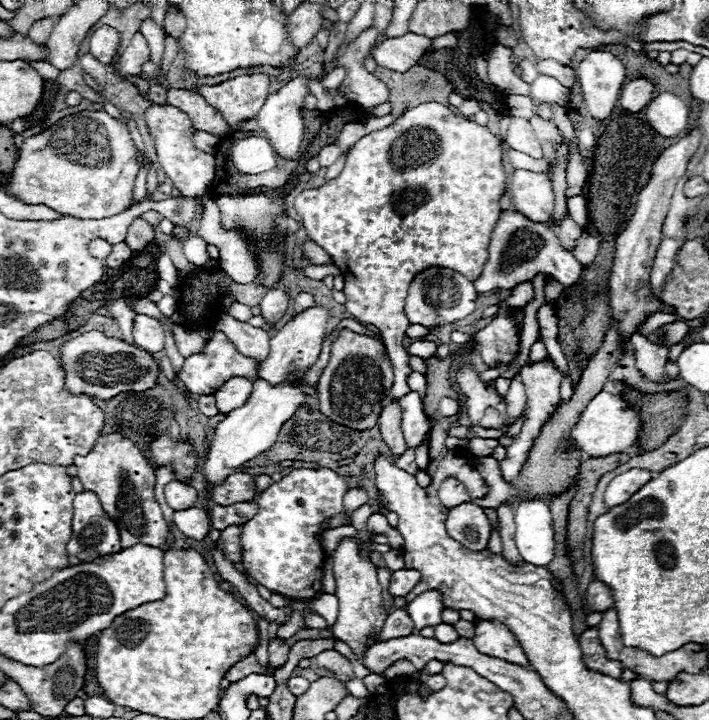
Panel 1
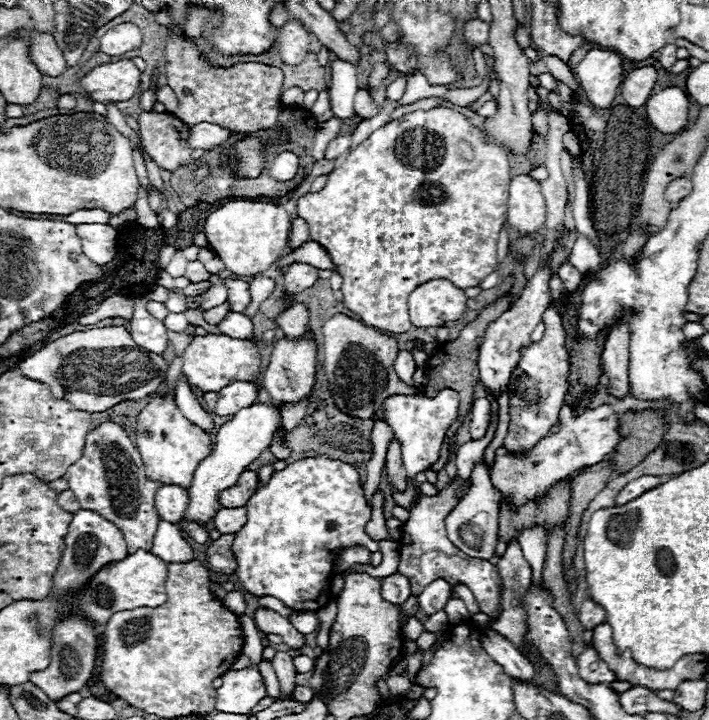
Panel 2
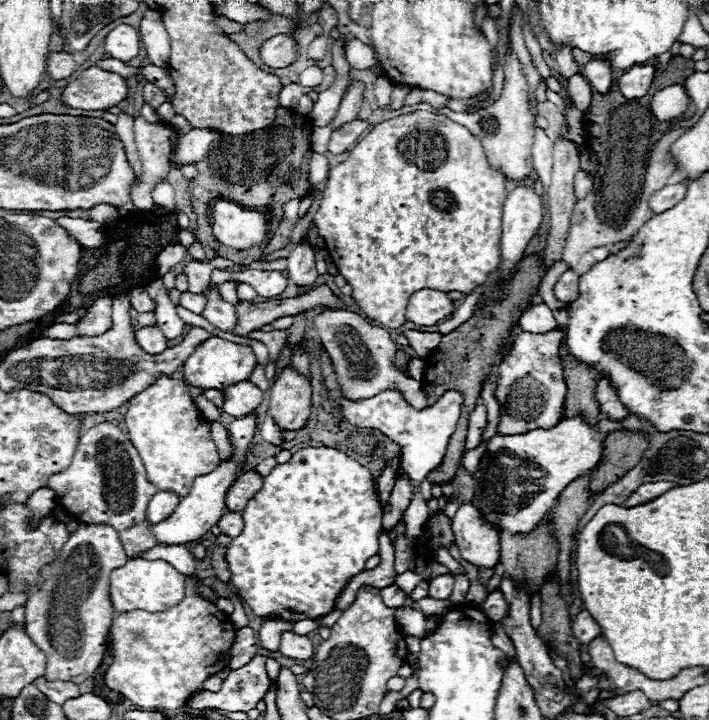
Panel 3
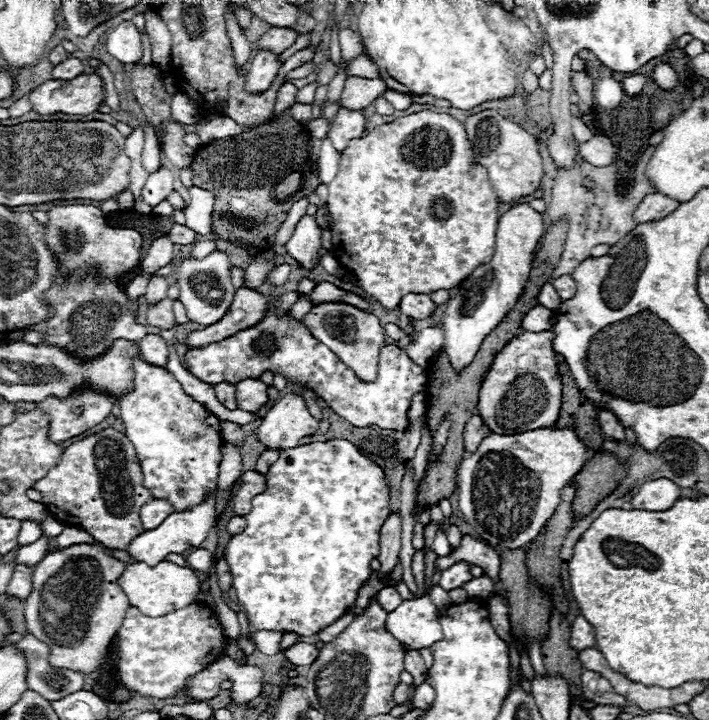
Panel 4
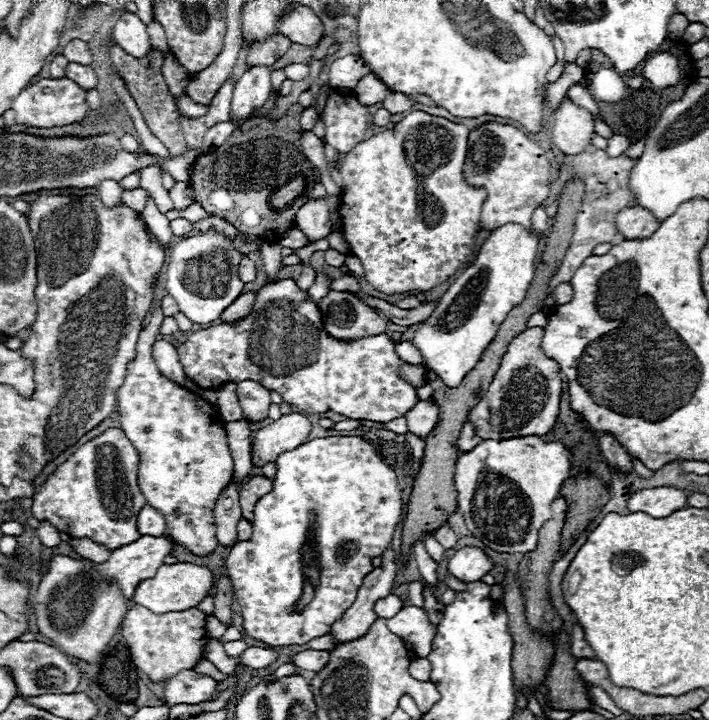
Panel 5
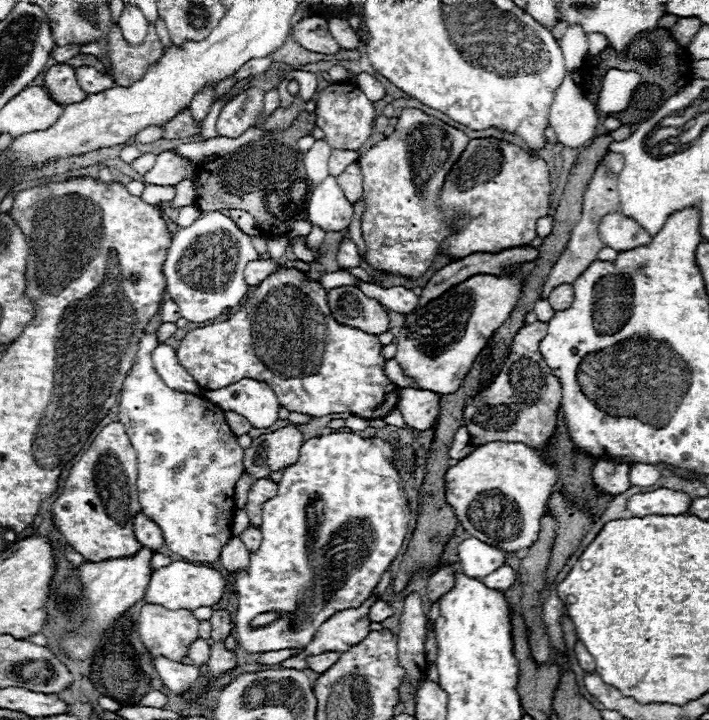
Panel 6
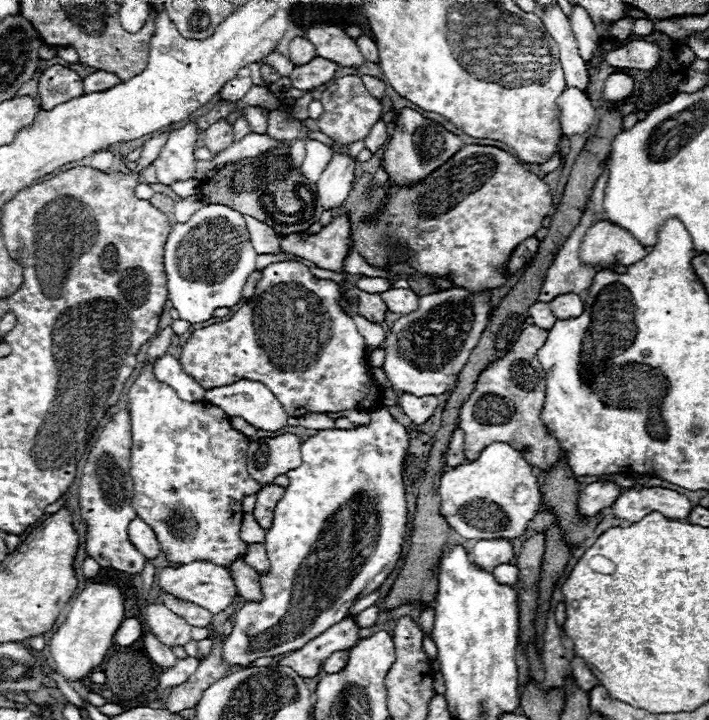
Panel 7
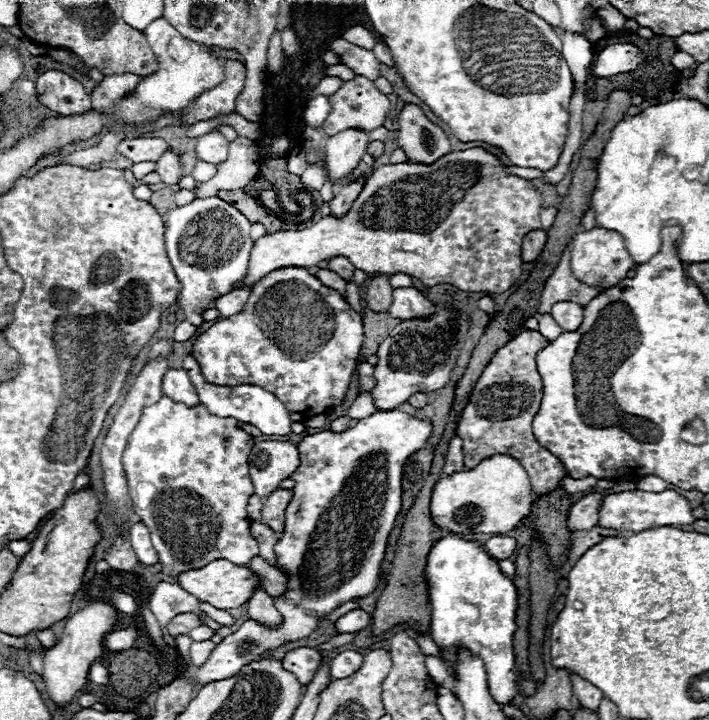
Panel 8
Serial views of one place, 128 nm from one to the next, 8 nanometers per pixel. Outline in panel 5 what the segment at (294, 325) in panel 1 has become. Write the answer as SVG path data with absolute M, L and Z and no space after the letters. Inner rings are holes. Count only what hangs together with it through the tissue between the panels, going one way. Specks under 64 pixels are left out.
M298 412L284 414L272 424L260 428L254 434L254 444L252 444L254 466L262 466L264 462L274 462L278 454L294 450L296 446L304 444L310 430L312 430L310 420Z

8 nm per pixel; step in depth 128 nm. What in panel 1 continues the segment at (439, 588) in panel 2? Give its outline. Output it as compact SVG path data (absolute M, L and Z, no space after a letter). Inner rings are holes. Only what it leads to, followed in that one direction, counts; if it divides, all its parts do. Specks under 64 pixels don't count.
M436 590L420 594L406 608L410 620L414 622L414 632L420 632L426 626L438 626L442 622L442 610L442 596Z

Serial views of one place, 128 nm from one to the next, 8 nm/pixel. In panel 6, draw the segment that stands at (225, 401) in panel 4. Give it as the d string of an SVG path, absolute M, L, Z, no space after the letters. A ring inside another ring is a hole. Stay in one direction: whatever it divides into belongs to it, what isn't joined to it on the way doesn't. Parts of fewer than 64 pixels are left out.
M226 410L224 418L226 418L226 422L234 434L246 434L252 428L252 424L246 418L242 418L240 414L234 414L232 410Z

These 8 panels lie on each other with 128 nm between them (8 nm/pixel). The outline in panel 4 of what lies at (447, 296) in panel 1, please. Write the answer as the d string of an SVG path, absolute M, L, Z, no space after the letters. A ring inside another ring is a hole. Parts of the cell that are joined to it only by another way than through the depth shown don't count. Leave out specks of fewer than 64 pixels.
M410 292L400 302L400 312L412 320L424 320L424 318L432 316L436 312L436 308L438 308L438 304L434 304L428 294Z

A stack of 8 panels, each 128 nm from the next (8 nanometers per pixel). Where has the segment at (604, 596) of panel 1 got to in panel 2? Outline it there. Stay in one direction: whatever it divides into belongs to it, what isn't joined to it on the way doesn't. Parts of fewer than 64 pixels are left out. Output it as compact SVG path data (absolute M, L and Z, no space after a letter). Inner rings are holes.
M586 598L580 608L578 618L584 628L596 628L600 622L606 620L606 610L602 606L598 606L592 598Z

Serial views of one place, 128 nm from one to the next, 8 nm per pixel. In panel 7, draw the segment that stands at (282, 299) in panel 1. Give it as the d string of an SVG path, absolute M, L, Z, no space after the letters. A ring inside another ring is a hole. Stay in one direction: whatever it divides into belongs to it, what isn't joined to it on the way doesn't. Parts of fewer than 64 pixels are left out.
M333 154L328 168L316 182L316 202L324 210L338 210L352 190L354 160L348 156Z

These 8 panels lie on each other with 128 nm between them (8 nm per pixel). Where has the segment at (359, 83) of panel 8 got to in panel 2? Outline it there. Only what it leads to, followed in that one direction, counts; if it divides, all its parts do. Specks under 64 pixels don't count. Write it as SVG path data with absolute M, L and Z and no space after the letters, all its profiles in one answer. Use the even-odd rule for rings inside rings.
M344 134L344 136L334 138L334 140L328 144L324 158L326 158L326 160L336 160L336 158L340 158L340 156L350 148L350 138L352 138L350 134Z

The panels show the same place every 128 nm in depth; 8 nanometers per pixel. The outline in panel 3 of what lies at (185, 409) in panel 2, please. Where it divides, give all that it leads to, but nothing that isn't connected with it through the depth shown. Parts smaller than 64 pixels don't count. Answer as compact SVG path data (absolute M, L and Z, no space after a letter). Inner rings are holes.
M208 422L210 426L210 434L216 442L216 448L218 448L218 454L220 458L228 458L232 454L232 442L230 442L230 432L220 424L220 422Z

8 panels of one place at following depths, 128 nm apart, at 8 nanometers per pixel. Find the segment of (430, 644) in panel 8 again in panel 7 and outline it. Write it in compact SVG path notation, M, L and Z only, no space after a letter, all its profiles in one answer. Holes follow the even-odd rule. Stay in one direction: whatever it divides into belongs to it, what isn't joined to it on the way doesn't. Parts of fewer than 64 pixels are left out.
M428 604L428 606L420 612L420 616L418 616L416 622L420 624L420 628L422 628L424 634L431 635L434 622L434 608L432 608L432 604Z

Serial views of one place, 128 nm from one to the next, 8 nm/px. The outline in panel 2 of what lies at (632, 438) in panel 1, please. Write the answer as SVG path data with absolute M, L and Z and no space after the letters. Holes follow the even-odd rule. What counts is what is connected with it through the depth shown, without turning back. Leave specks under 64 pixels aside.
M563 404L560 410L560 426L552 436L542 438L528 456L512 456L504 446L496 450L496 464L490 470L492 484L502 492L502 496L512 496L514 504L524 504L524 500L534 498L536 494L544 494L550 484L562 480L576 472L578 468L592 466L608 458L622 440L620 436L620 420L610 404L588 408L584 414L574 416L568 404Z

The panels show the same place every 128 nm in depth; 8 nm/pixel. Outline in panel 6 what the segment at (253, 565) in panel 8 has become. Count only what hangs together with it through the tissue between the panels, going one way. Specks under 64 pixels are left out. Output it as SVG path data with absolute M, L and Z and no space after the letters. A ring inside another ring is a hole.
M250 526L250 528L246 528L246 530L240 534L240 540L246 544L248 550L258 550L260 540L262 540L262 534L260 534L260 530L258 530L256 526Z

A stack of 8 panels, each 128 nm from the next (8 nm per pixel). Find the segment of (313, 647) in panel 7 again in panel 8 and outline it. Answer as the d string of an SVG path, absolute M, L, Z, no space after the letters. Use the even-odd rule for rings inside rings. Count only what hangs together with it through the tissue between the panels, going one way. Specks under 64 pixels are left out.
M296 648L282 658L282 666L292 672L300 680L300 684L306 684L314 678L320 662L322 654L316 648Z

